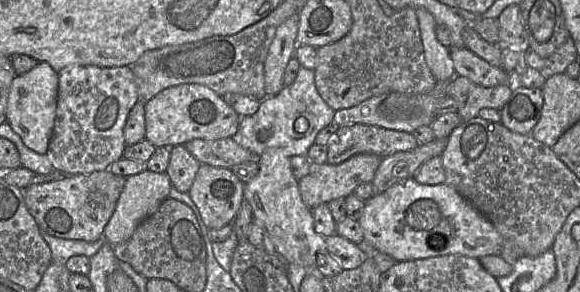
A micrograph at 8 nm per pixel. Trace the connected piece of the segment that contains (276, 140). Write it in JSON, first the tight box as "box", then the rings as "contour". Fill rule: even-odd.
{"box":[232,66,335,157],"contour":[[[300,66],[292,84],[284,86],[278,94],[263,99],[253,115],[241,117],[238,130],[232,139],[256,157],[268,148],[282,149],[289,157],[306,156],[309,148],[315,144],[317,134],[333,124],[335,112],[318,93],[314,70]],[[299,117],[308,120],[309,128],[305,133],[297,133],[294,129],[294,122]]]}

